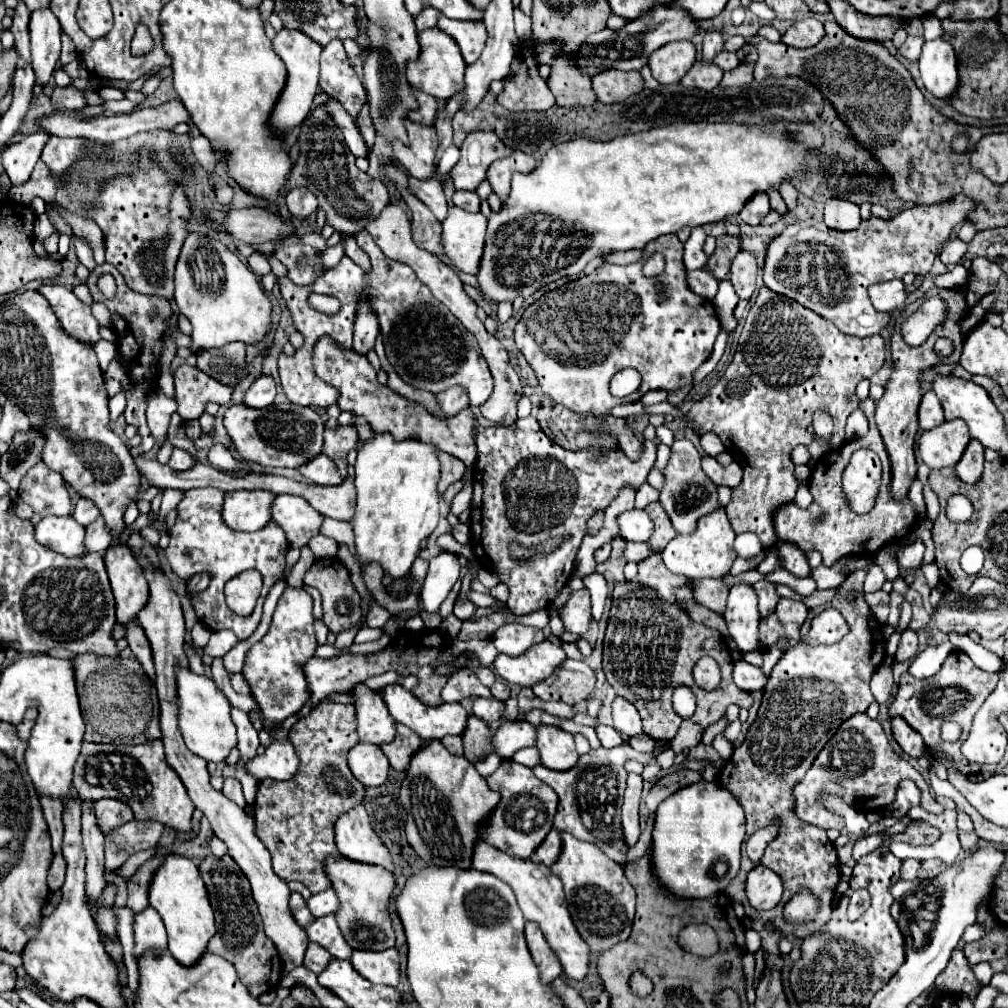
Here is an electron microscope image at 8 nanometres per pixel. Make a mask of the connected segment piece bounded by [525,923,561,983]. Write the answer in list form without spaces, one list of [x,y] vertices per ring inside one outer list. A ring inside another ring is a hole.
[[[525,923],[525,939],[531,951],[531,957],[539,969],[541,983],[551,983],[555,977],[561,975],[561,963],[549,943],[545,941],[541,929],[535,923]]]

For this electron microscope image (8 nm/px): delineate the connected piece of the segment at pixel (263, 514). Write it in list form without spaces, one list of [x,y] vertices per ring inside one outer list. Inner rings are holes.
[[[231,491],[223,499],[223,521],[233,531],[259,531],[271,521],[269,507],[273,493],[269,491]]]

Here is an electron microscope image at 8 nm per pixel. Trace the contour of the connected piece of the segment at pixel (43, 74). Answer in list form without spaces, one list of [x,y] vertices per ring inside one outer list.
[[[49,7],[35,9],[31,13],[29,39],[35,77],[45,85],[57,67],[61,53],[61,25]]]

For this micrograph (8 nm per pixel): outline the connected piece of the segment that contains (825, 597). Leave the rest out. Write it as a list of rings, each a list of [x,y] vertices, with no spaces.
[[[835,589],[815,591],[815,593],[811,593],[811,595],[805,599],[805,605],[807,605],[809,609],[813,609],[813,607],[817,607],[817,605],[825,605],[825,603],[829,603],[829,601],[833,599],[833,595],[835,595]]]

